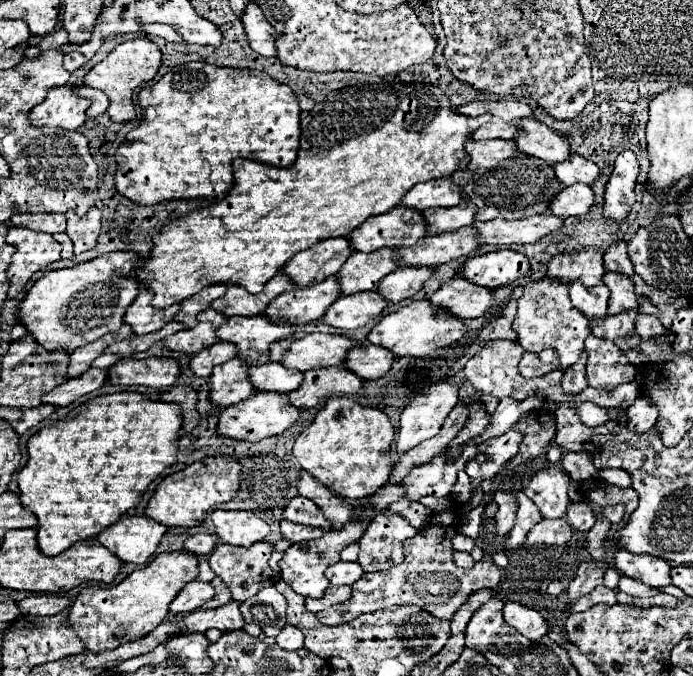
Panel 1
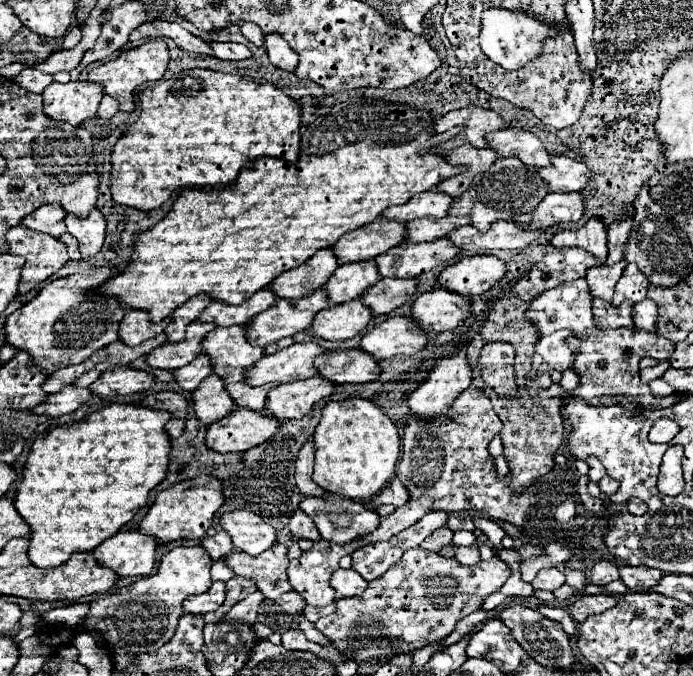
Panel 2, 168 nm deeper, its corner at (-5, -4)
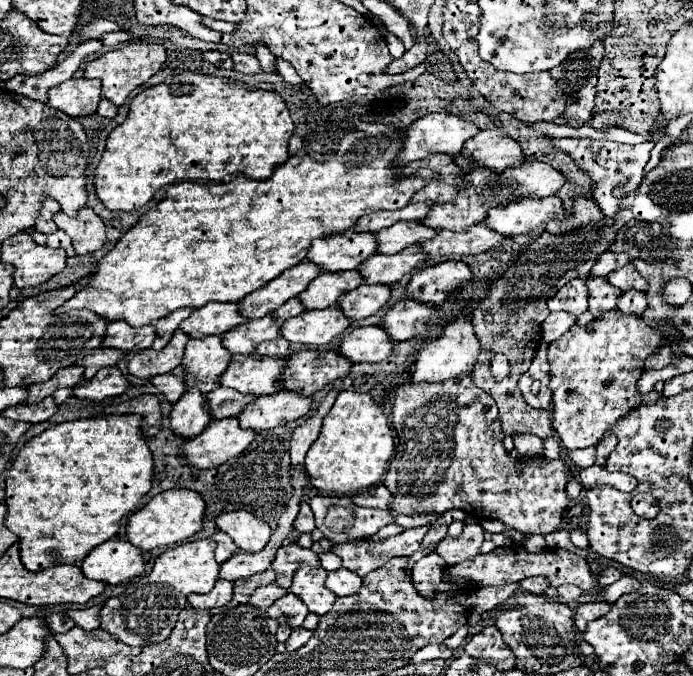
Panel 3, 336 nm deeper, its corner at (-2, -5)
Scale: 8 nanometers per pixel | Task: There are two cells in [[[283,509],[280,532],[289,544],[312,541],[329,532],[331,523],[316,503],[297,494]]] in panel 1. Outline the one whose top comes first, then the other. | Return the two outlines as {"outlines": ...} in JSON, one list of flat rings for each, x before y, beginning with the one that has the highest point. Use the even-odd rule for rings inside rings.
{"outlines":[[[297,494,296,497,290,499,288,504,283,509,283,520,292,521,299,525,318,527,329,532,330,520,326,519,326,516,323,515,316,503,311,502,311,499]],[[282,520,280,523,280,532,289,544,312,541,312,539,323,536,326,532,318,527,299,525,298,523,293,523,292,521]]]}

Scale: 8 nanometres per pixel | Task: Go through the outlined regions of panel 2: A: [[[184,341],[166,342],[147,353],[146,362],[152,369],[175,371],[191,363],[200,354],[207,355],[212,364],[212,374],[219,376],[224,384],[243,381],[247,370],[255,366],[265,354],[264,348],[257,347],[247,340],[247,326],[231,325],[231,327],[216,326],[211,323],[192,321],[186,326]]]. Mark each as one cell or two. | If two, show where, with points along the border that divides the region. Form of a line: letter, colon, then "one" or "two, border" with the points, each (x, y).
A: two, border (217, 326), (201, 340), (201, 353)

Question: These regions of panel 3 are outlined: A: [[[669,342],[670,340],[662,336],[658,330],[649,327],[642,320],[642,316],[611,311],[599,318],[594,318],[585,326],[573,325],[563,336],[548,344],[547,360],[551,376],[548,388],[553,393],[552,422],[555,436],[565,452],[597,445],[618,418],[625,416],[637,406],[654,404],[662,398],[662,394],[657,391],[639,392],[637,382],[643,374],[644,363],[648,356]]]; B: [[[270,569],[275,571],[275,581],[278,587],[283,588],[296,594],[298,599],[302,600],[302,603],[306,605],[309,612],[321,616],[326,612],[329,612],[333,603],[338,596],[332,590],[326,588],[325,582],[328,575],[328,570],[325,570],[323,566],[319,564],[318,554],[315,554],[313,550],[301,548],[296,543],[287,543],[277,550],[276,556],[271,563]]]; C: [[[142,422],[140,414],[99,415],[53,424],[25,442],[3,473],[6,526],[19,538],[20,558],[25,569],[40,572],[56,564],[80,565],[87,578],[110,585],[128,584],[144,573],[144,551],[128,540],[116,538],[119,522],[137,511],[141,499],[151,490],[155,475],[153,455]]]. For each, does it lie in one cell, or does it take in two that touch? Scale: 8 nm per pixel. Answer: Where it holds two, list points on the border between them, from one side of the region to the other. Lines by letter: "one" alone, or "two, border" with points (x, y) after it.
A: one
B: two, border (318, 564), (303, 562), (293, 573), (288, 587), (289, 590)
C: two, border (115, 538), (99, 543), (80, 564)

